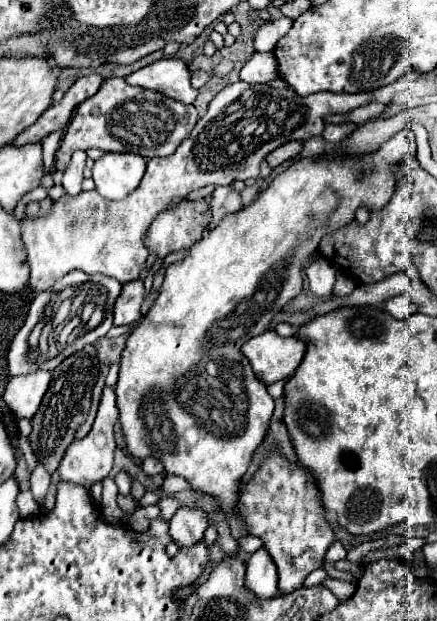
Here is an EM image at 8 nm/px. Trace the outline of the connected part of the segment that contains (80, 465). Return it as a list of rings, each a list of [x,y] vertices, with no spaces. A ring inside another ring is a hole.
[[[105,386],[103,388],[103,398],[101,398],[101,404],[99,404],[99,414],[95,416],[91,432],[81,440],[73,440],[69,444],[69,450],[65,450],[65,454],[63,454],[63,460],[61,460],[59,470],[57,470],[63,482],[81,484],[89,490],[95,482],[105,480],[109,476],[109,472],[113,468],[113,452],[115,452],[115,438],[113,438],[115,422],[117,422],[115,392],[113,392],[113,388]]]

